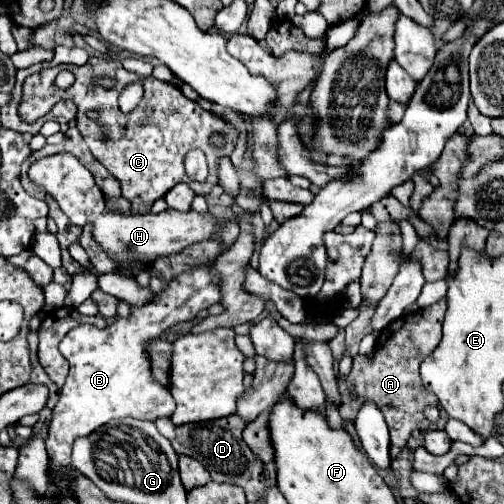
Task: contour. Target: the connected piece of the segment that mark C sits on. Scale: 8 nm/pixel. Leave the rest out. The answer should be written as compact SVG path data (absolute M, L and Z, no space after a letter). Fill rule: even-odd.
M91 57L81 67L77 67L77 65L65 65L65 67L75 73L75 83L65 91L55 87L55 75L61 71L61 65L41 69L39 73L33 73L25 79L23 97L19 103L19 117L21 117L21 121L35 123L45 113L49 113L57 101L71 99L79 109L77 129L81 131L81 135L83 135L87 147L91 149L91 153L95 155L95 159L101 161L109 169L109 173L121 183L123 197L131 203L133 215L149 213L155 199L163 197L167 193L167 189L175 187L177 183L187 183L197 195L209 195L209 191L215 185L219 185L217 169L219 169L221 157L217 157L217 151L209 145L209 135L219 131L219 133L225 133L233 143L237 143L239 129L233 123L225 121L223 117L219 117L211 111L205 111L203 107L199 107L197 101L187 99L181 93L181 89L177 89L175 85L171 85L167 81L159 81L155 77L139 77L137 73L123 69L121 63L117 63L117 61ZM99 77L113 79L113 87L105 89L103 85L95 83L95 79L99 79ZM137 79L145 87L143 101L131 113L123 113L117 105L117 97L127 83L137 81ZM89 109L99 109L101 115L97 121L87 117ZM191 149L201 149L207 155L209 177L203 183L191 181L185 173L183 159L185 159L185 153Z

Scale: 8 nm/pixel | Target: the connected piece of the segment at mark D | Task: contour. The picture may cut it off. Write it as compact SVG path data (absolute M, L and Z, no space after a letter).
M237 415L221 417L215 421L205 423L191 423L177 427L177 437L173 441L173 447L179 455L189 455L197 459L209 473L211 479L217 483L231 483L243 487L247 501L261 501L265 497L265 473L263 463L251 453L251 449L245 445L241 431L245 427L245 421Z

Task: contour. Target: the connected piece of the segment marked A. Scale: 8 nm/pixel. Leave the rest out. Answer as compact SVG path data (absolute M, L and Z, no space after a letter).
M441 299L417 313L405 313L403 317L387 325L387 329L383 329L371 357L355 355L351 373L337 379L341 393L339 413L343 420L354 421L359 407L365 401L375 401L389 425L393 457L407 445L407 439L415 429L417 431L429 429L429 421L423 413L425 407L439 407L439 399L433 393L429 393L421 383L419 365L427 355L433 353L433 349L441 341L441 323L445 317L445 309L447 301Z

